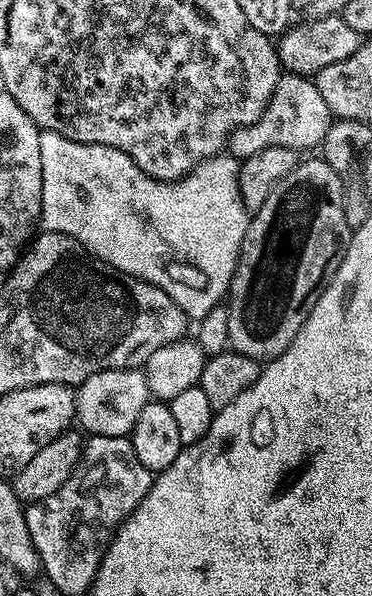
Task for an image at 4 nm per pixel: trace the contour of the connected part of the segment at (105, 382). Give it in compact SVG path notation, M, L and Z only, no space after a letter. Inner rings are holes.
M141 369L101 370L77 387L74 395L76 422L87 435L127 437L140 416L140 408L151 401L145 373Z

